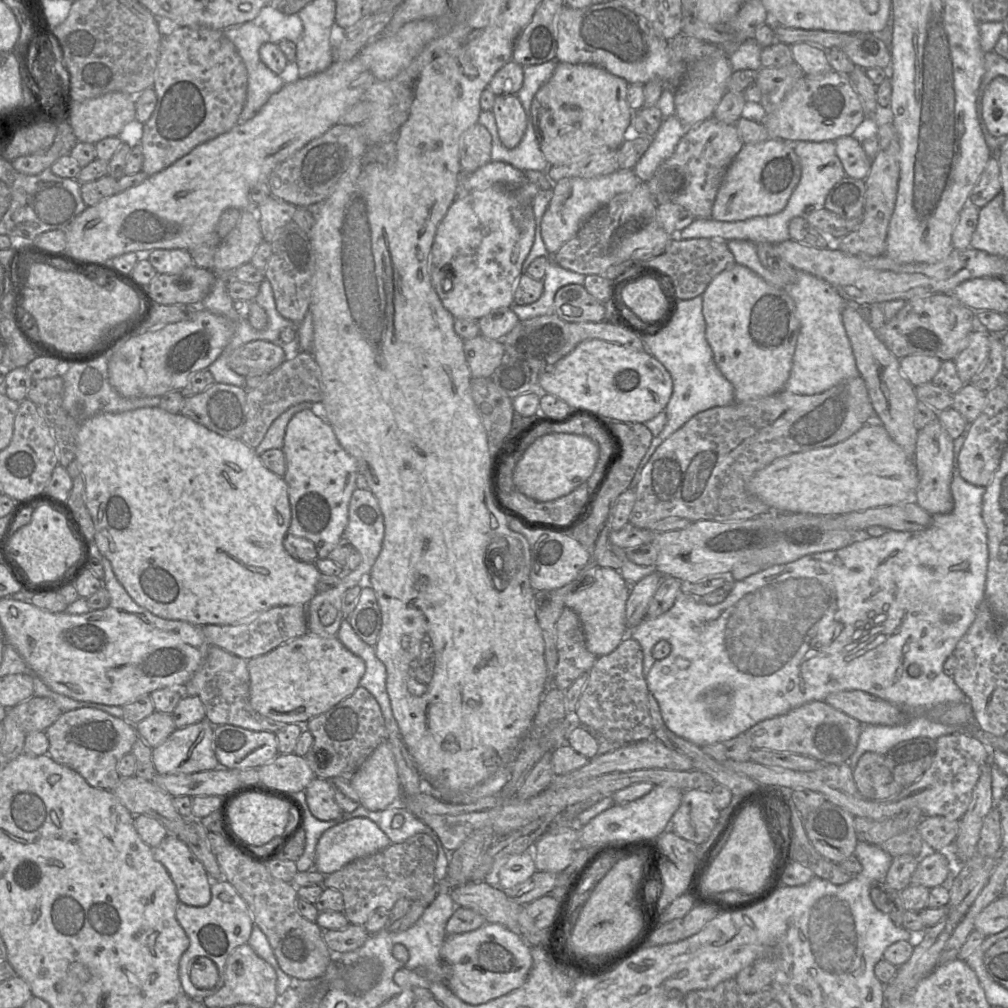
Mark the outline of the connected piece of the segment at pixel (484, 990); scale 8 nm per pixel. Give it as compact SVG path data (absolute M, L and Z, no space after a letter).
M485 923L473 931L447 935L440 955L450 966L447 987L470 1005L480 1005L518 989L532 967L531 946L516 933L496 923Z

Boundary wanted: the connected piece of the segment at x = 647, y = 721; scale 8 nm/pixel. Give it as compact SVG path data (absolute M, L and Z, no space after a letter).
M626 637L612 653L597 658L588 673L573 718L581 726L594 729L610 741L624 744L640 742L653 737L648 693L642 648L636 640Z

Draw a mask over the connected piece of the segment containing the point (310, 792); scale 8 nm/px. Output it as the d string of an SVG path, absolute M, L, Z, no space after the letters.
M315 777L305 789L310 812L319 820L330 821L344 815L327 779Z

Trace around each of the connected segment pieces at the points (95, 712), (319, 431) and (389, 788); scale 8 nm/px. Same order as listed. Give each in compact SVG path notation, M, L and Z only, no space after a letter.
M95 708L62 712L45 733L49 740L47 754L55 762L79 773L92 787L107 791L112 791L121 779L117 765L125 754L132 751L132 746L139 737L136 725Z
M312 410L296 413L286 427L282 447L286 459L283 476L288 486L291 520L283 546L298 561L314 563L327 558L348 521L348 505L356 487L358 466L339 444L331 425Z
M388 741L378 745L354 774L350 783L358 793L361 805L370 811L380 811L402 803L403 790Z

